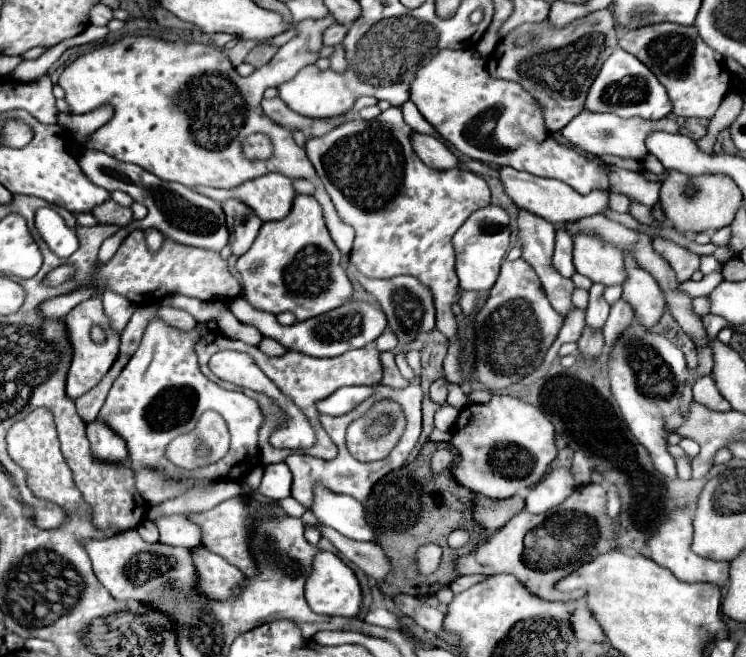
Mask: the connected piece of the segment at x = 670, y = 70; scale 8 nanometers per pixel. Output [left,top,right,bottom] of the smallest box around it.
[618,22,730,118]

